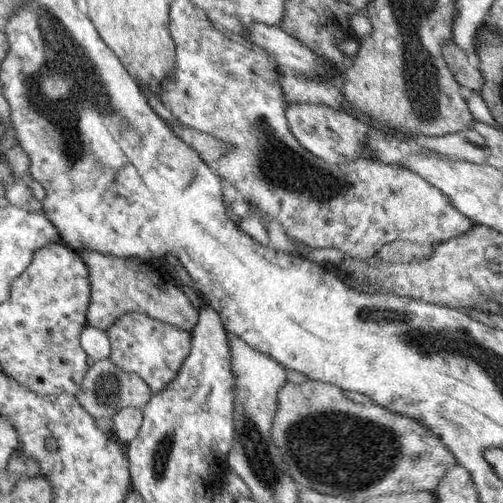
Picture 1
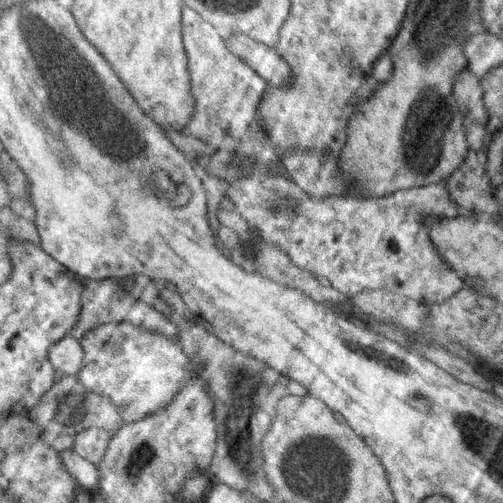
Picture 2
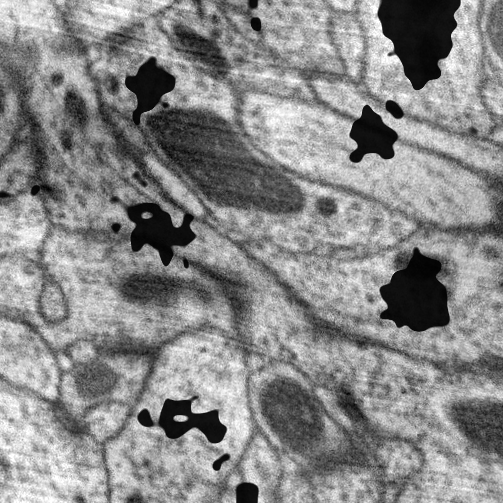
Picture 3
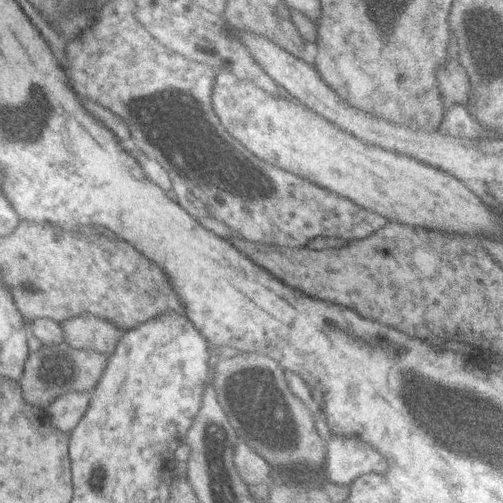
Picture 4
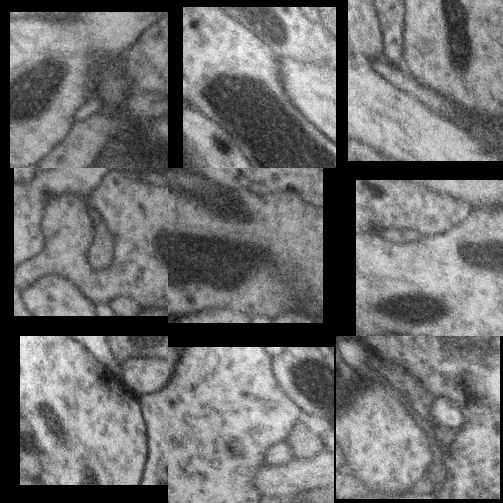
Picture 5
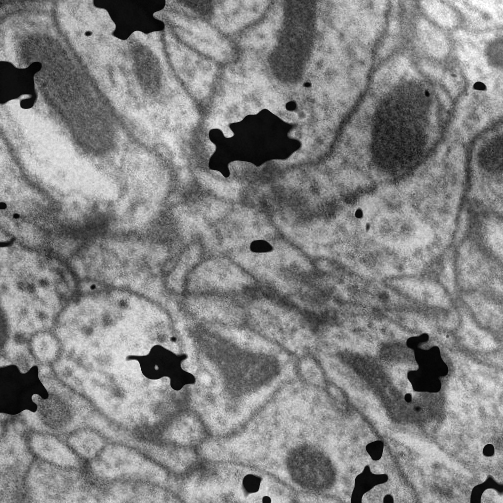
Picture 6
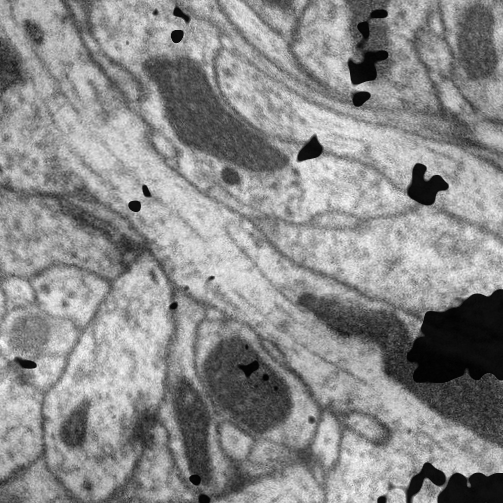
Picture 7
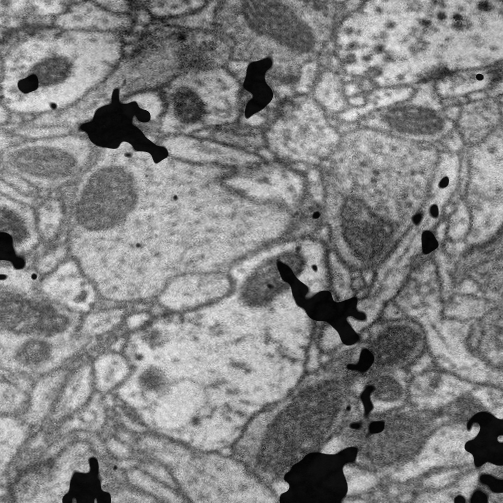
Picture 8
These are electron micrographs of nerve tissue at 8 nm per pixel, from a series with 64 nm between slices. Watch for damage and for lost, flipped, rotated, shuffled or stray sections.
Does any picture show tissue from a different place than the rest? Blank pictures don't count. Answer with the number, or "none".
8

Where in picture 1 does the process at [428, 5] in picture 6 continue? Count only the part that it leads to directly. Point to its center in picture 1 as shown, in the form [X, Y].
[470, 7]

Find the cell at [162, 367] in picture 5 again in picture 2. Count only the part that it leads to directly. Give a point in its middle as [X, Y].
[93, 444]

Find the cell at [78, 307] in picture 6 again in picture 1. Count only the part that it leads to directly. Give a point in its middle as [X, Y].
[138, 345]

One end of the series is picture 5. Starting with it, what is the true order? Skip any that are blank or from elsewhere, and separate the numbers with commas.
5, 3, 4, 7, 1, 2, 6

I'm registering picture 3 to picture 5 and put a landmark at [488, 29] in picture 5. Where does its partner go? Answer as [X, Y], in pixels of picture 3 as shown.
[460, 56]

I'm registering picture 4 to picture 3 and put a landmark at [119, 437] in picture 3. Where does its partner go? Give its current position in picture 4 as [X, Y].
[83, 422]

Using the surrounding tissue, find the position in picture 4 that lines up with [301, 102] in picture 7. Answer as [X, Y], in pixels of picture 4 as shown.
[306, 126]

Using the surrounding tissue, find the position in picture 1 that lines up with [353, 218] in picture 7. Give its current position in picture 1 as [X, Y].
[411, 238]

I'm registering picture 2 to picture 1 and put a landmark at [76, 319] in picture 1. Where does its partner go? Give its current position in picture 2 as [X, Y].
[54, 332]

